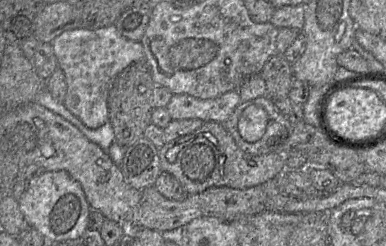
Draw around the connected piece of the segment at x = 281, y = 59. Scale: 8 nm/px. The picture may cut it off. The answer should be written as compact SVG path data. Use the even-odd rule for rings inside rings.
M275 53L265 63L261 76L266 84L266 95L272 100L288 96L293 83L292 64L283 54Z

